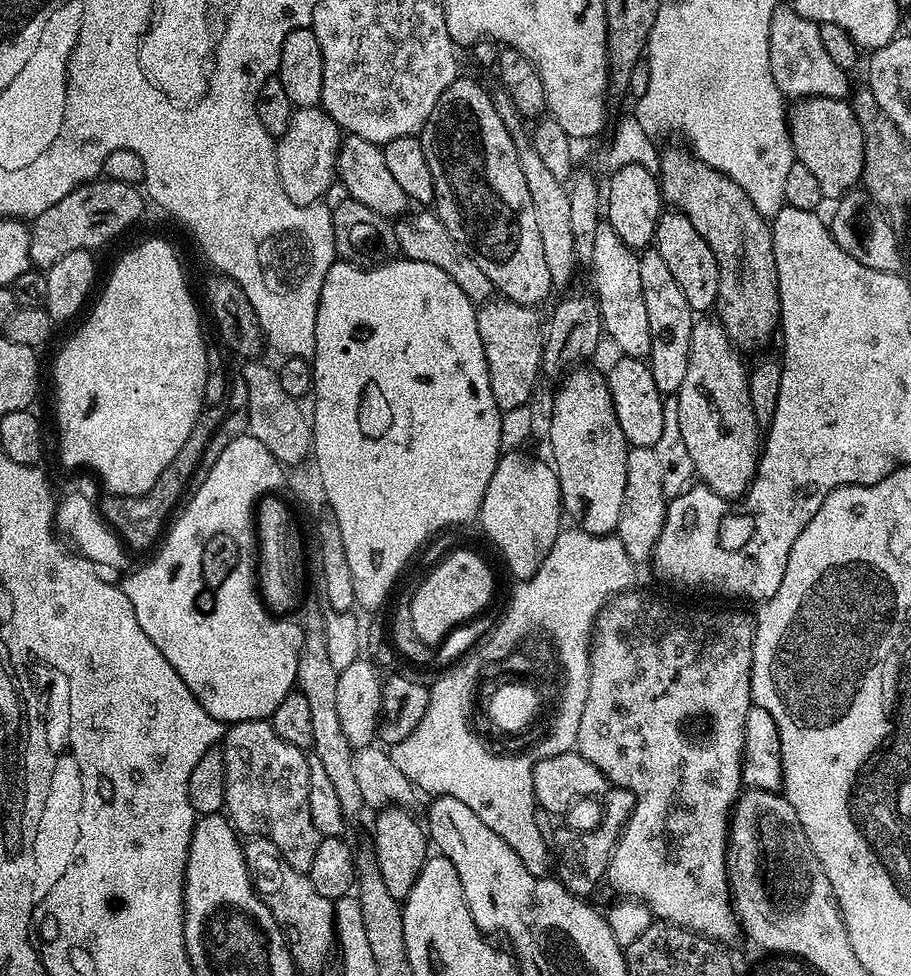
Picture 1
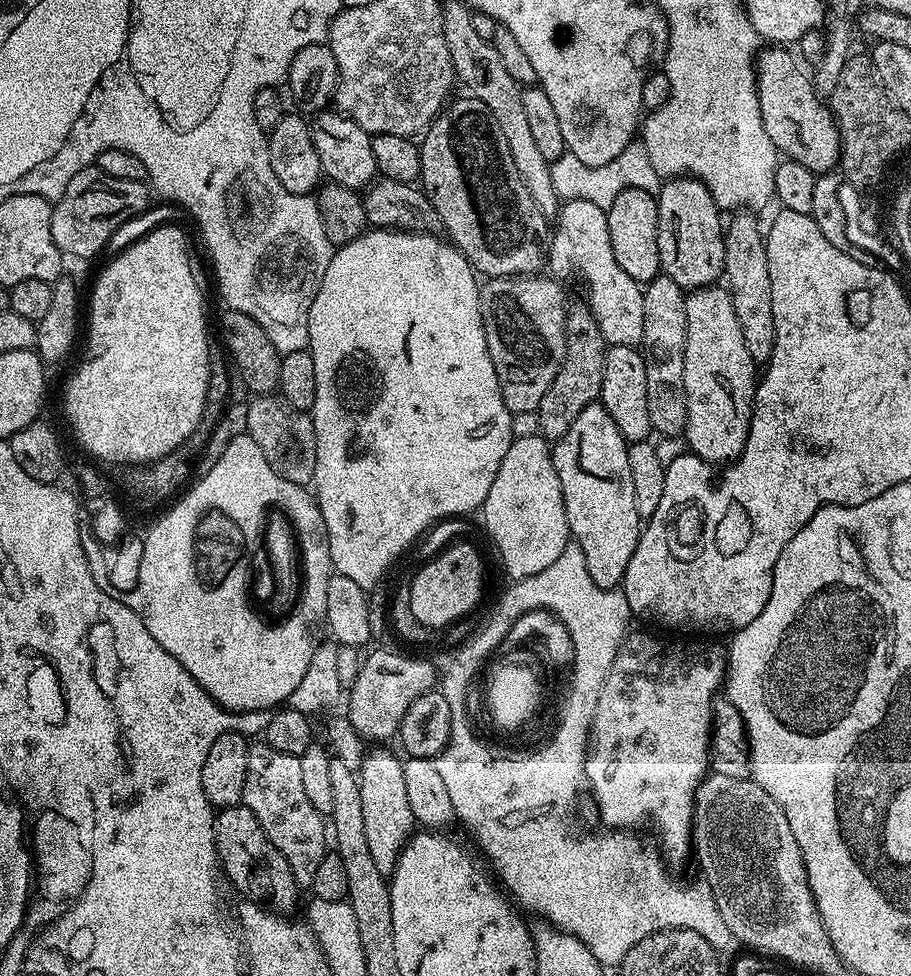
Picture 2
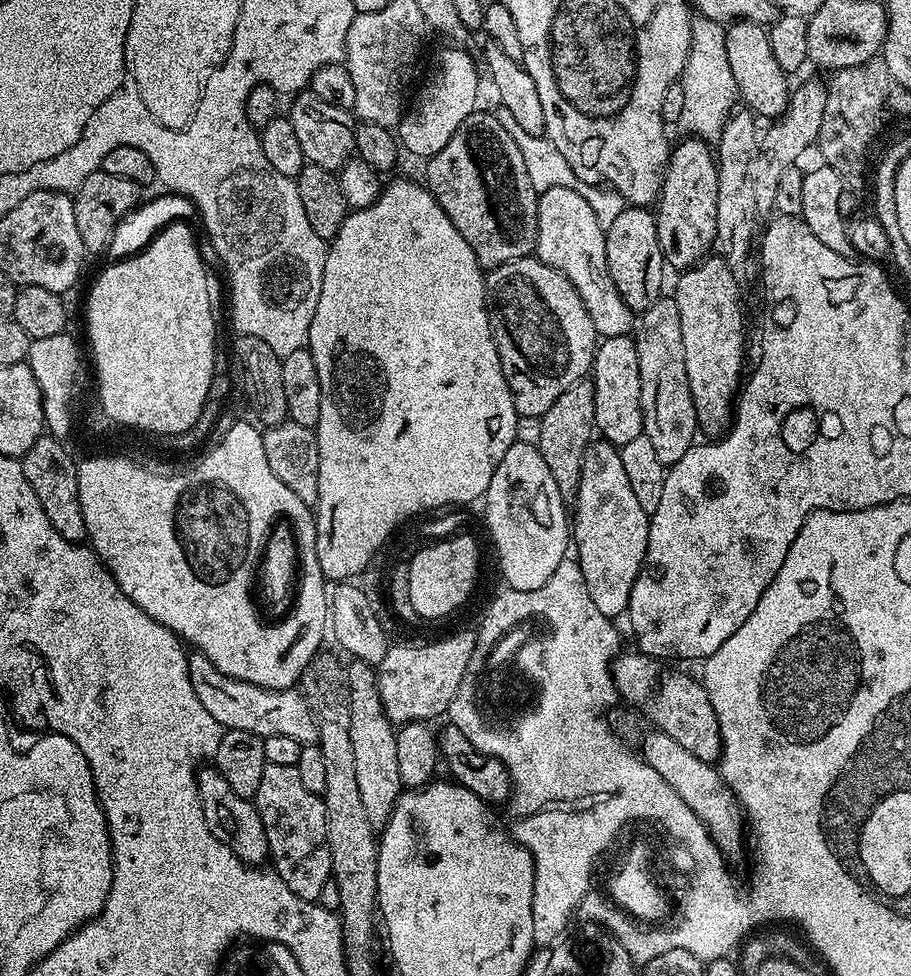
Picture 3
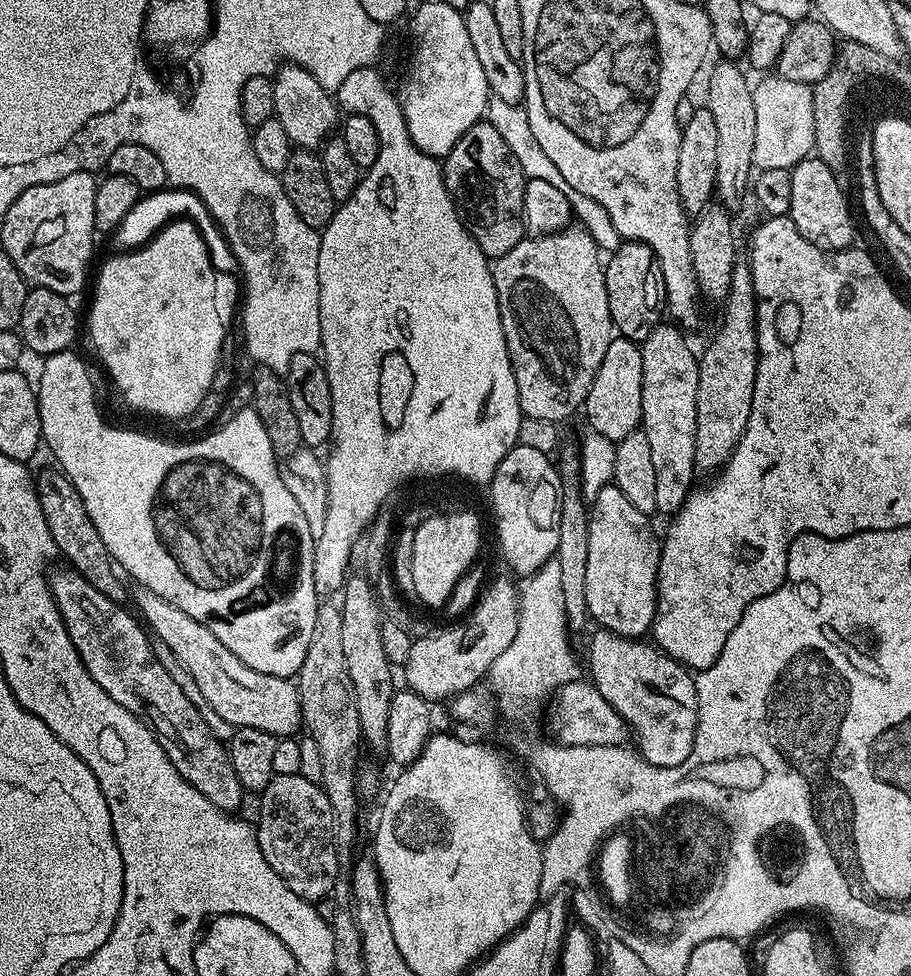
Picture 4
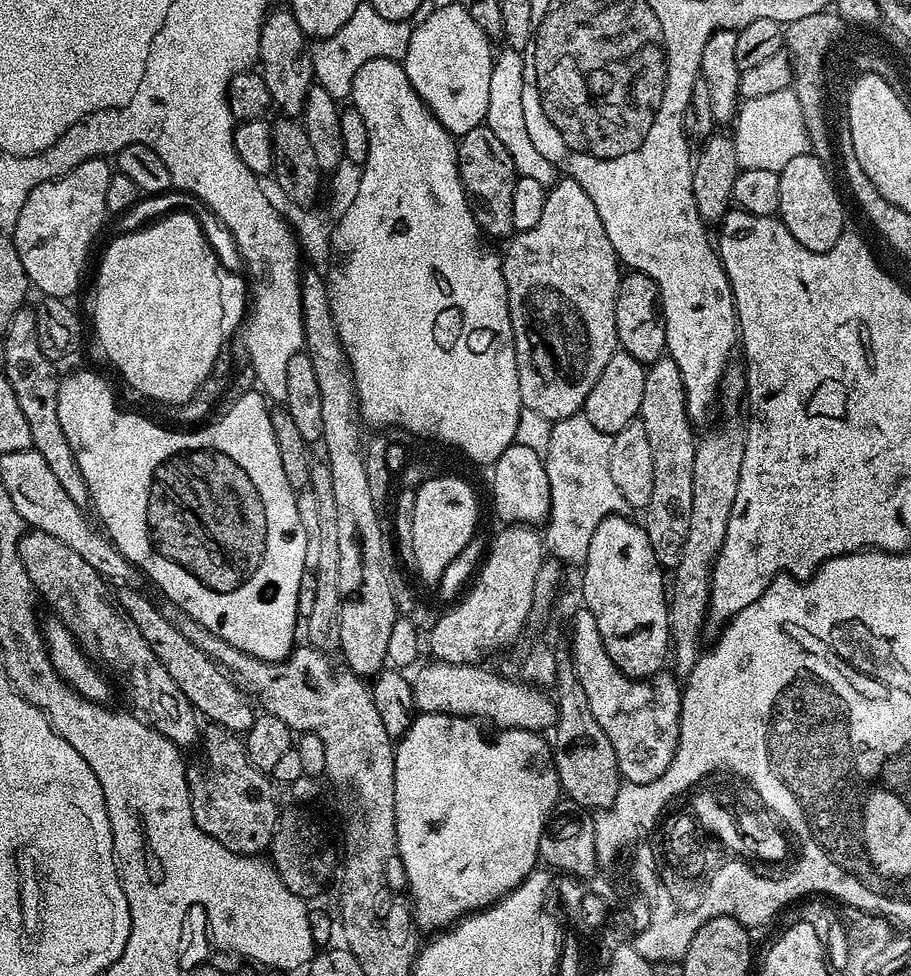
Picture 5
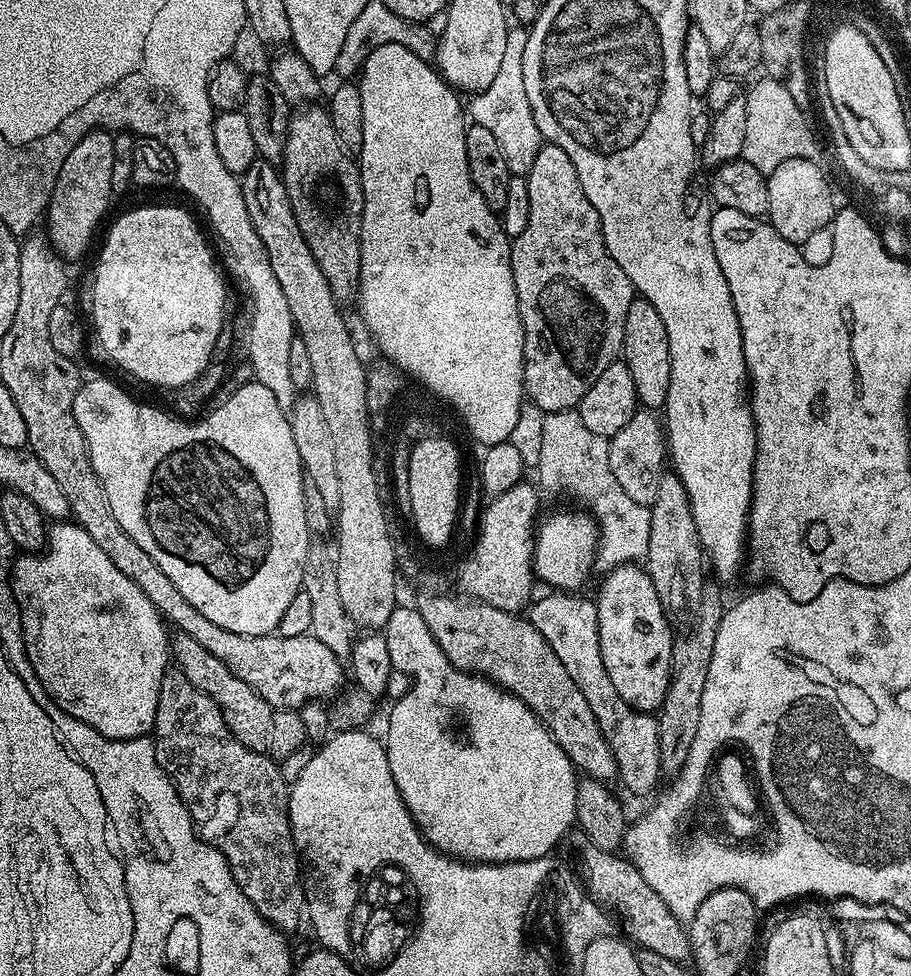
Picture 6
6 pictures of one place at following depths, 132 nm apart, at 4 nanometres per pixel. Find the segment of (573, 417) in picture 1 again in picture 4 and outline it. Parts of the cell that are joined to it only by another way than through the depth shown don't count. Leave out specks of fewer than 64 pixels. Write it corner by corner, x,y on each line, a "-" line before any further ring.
615,483
608,484
602,490
598,490
598,494
594,498
594,503
590,508
588,517
588,553
586,554
586,606
588,607
589,617
593,621
596,620
601,629
606,632
613,632
619,636
629,638
644,638
651,633
652,619
656,613
656,579
658,578
658,570
660,569
660,544
658,536
656,540
656,532
652,529
649,513
636,509
633,504
627,500
626,494
622,494
622,490
618,490

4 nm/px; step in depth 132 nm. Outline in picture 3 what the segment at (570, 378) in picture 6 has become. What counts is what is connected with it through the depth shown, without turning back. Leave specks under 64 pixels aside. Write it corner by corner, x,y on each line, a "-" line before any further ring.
535,255
500,264
485,275
484,304
488,308
492,337
517,416
543,416
568,387
591,373
598,343
594,322
590,322
590,314
586,314
578,290
574,290
557,268
543,264

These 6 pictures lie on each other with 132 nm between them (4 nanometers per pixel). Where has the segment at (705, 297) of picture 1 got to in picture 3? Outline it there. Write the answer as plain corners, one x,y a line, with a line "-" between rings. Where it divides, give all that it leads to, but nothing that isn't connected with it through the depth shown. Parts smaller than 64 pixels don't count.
684,138
680,148
684,151
684,160
688,165
685,168
676,163
671,165
671,175
673,172
676,177
673,180
672,177
665,179
658,197
660,212
655,213
658,242
665,265
675,270
693,268
713,251
718,214
718,156
713,145
699,138

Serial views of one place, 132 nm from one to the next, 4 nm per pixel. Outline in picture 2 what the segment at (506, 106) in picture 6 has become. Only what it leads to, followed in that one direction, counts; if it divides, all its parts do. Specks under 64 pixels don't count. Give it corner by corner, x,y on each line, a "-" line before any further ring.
640,142
628,144
626,150
622,150
618,158
606,162
606,166
586,166
586,162
578,162
578,158
574,158
574,154
567,150
557,160
551,161
551,166
554,190
559,194
561,201
585,200
594,202
594,206
605,210
614,206
614,198
618,198
622,190
637,188
656,194
659,193
662,183
662,177
658,170
654,170
654,165
650,162
643,143

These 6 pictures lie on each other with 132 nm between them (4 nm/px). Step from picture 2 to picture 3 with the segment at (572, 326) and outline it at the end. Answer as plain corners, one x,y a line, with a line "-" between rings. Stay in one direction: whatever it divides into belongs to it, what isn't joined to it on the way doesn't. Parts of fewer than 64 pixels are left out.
591,379
574,382
561,394
540,417
542,438
538,445
546,467
562,494
565,505
575,505
578,484
582,478
584,452
593,443
596,423
594,422
594,386

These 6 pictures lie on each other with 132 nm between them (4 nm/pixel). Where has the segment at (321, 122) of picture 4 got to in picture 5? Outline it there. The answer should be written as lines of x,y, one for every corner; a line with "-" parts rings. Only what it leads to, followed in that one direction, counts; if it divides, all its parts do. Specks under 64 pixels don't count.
284,6
275,8
265,15
262,22
258,64
262,69
266,90
270,90
270,98
275,107
280,107
285,117
296,118
303,113
306,94
314,83
310,44
291,10

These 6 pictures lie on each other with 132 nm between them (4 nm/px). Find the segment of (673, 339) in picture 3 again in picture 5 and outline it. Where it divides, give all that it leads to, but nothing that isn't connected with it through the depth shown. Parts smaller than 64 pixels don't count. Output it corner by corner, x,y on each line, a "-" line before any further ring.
667,354
647,365
646,390
642,390
638,418
646,426
650,455
654,457
654,494
650,494
642,526
648,532
654,558
658,558
661,568
672,570
682,558
682,546
686,546
686,534
690,530
690,502
694,502
694,454
698,436
692,433
694,424
688,419
682,374

